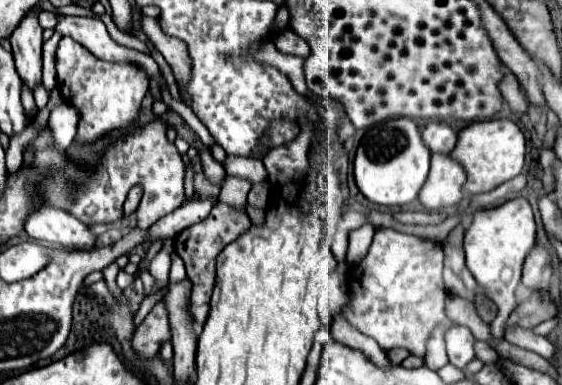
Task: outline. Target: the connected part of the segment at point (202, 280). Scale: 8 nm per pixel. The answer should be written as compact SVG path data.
M217 204L203 222L193 224L191 228L183 230L179 236L173 238L175 252L183 258L187 276L193 282L193 298L191 298L191 302L193 302L193 316L195 316L195 322L199 326L205 324L205 318L207 318L207 312L209 312L211 288L213 288L213 282L215 282L215 256L231 240L237 240L237 236L243 234L243 230L247 230L249 226L251 226L251 220L249 220L249 216L247 216L247 212L243 208L233 208L229 204Z

